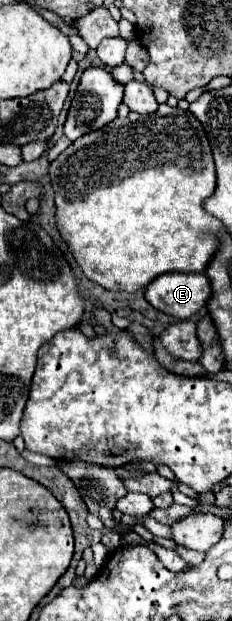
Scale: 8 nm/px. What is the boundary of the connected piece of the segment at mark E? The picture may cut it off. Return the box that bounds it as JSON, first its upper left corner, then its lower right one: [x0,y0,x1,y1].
[146,274,212,320]

